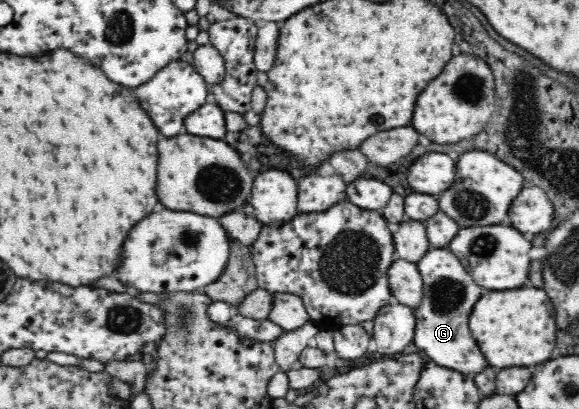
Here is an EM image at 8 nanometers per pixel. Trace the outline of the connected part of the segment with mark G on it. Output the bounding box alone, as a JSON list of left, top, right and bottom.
[413,246,490,376]

